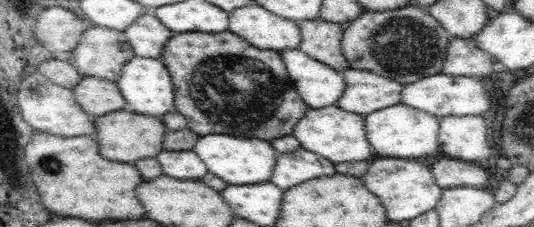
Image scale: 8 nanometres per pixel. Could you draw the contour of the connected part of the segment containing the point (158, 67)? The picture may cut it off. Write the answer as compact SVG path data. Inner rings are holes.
M135 55L124 65L122 76L116 83L129 111L162 118L175 110L172 79L161 58L143 58Z

